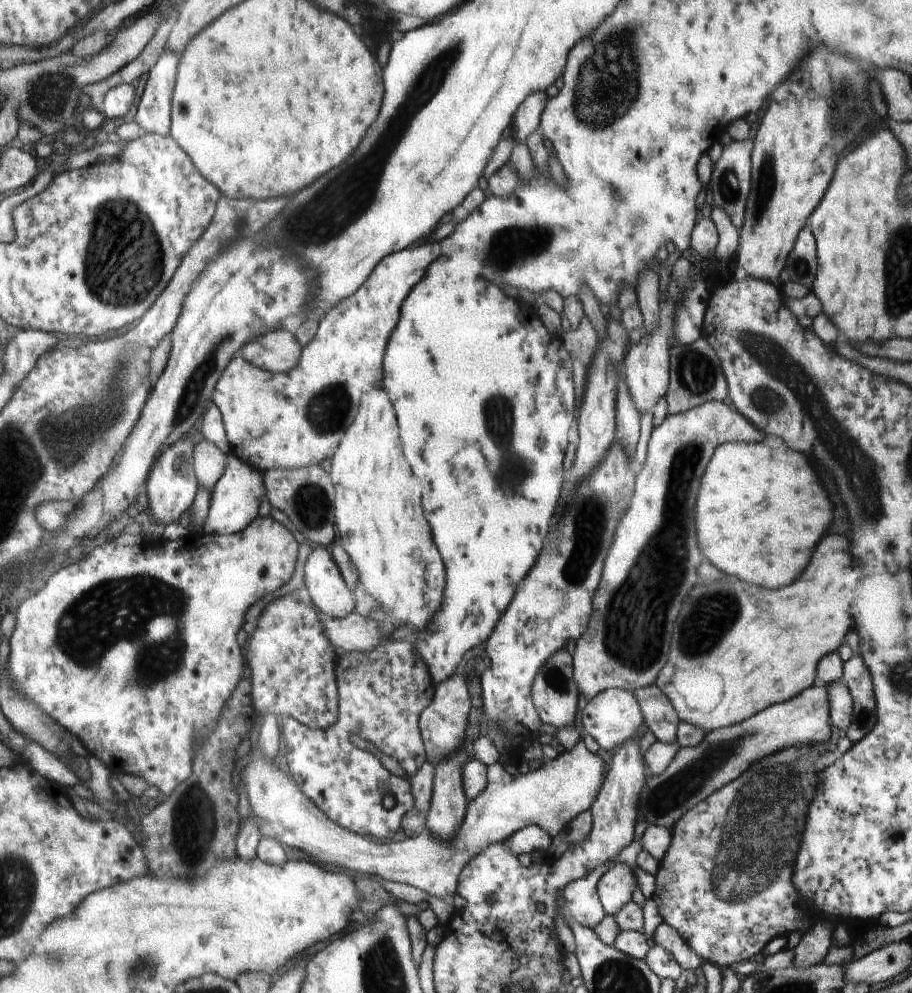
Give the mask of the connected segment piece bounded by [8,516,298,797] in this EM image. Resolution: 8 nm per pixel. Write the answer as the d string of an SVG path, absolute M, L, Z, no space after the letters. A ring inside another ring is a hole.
M256 517L250 526L238 534L208 534L189 532L180 540L162 539L148 541L134 546L104 543L95 548L80 562L56 571L41 591L32 593L22 604L14 604L17 624L11 641L11 654L8 668L12 672L18 688L32 698L46 714L61 721L64 728L75 734L84 744L90 755L98 756L104 764L121 767L132 775L144 777L149 785L157 786L168 797L176 788L193 776L196 748L202 736L216 730L224 716L228 701L234 696L243 680L244 656L240 648L240 628L246 610L262 600L266 594L280 589L294 574L294 564L298 556L298 542L281 523L272 517Z

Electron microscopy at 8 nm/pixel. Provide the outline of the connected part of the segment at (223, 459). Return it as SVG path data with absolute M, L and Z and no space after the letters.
M204 439L195 450L196 472L202 488L214 492L228 470L228 457L215 442Z

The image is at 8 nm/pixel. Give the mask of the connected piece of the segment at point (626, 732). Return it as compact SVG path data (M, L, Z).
M617 687L603 690L584 706L580 712L584 730L606 751L616 749L623 742L634 738L639 730L645 725L646 719L643 716L639 701L632 694L632 691L618 689Z

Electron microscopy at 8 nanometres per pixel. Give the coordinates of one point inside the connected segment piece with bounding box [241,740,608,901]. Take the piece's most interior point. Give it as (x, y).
(552, 796)

